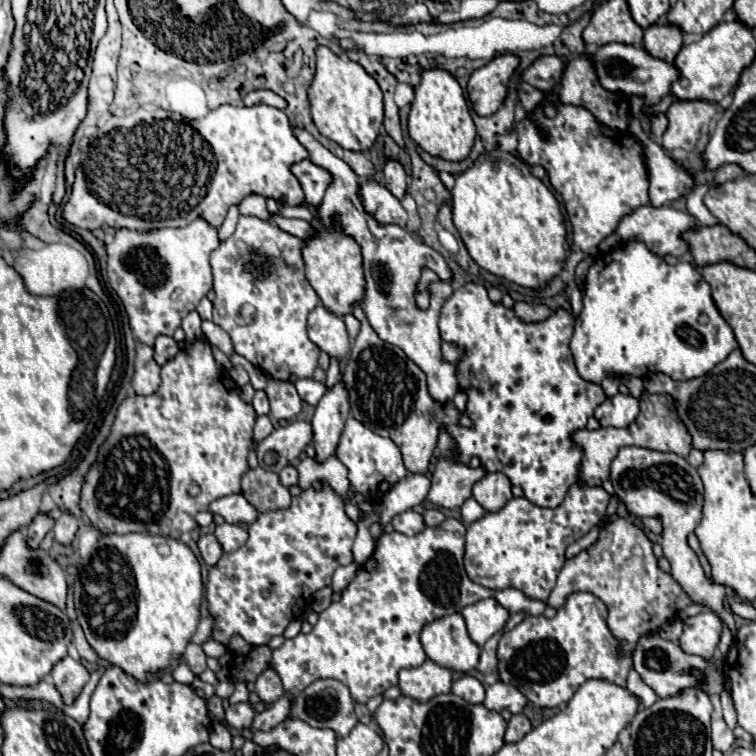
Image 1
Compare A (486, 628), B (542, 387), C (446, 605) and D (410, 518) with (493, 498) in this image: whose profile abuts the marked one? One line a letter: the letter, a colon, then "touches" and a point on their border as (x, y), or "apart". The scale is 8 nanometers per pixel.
A: apart
B: touches (504, 474)
C: apart
D: apart

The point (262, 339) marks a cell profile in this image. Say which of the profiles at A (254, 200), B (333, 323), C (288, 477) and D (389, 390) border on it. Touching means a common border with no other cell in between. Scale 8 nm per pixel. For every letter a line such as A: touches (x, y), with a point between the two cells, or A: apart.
A: touches (255, 217)
B: touches (307, 332)
C: apart
D: apart

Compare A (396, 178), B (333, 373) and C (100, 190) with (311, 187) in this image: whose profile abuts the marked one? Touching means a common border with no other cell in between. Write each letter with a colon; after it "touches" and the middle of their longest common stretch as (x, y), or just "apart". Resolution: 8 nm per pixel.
A: apart
B: apart
C: touches (297, 179)

